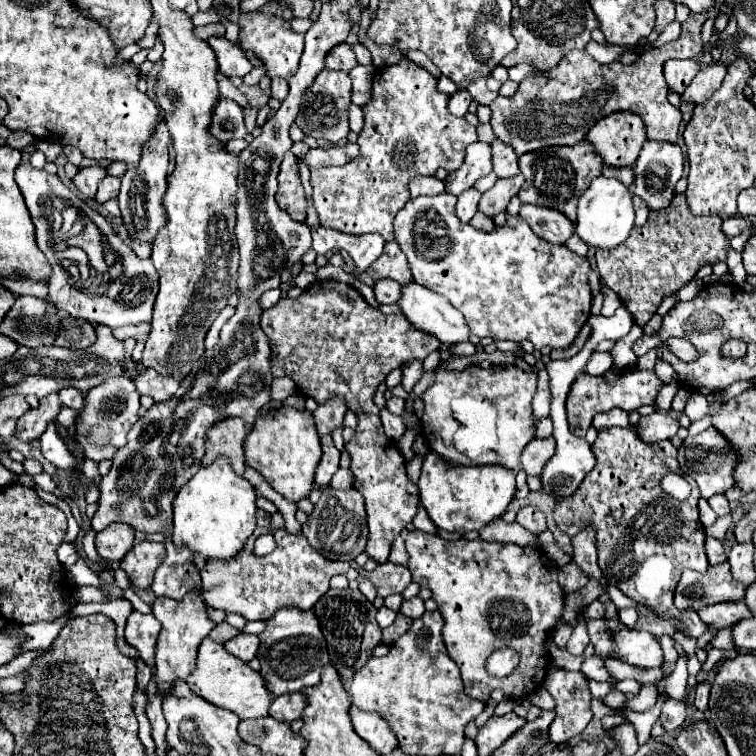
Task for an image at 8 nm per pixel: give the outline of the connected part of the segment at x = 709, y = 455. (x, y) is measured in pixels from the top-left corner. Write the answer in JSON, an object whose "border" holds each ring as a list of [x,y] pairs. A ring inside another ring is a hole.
{"border":[[[713,427],[705,429],[697,437],[687,437],[679,447],[679,467],[687,477],[691,477],[697,483],[701,497],[705,499],[733,487],[735,463],[737,463],[735,451],[731,451],[731,445],[727,445],[727,439],[723,439]]]}

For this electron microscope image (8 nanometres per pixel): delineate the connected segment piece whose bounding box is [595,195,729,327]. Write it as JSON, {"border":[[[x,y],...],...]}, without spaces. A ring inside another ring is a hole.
{"border":[[[675,195],[667,211],[651,211],[643,227],[635,227],[619,247],[597,251],[601,281],[613,289],[637,325],[645,325],[661,301],[687,285],[699,267],[725,261],[729,239],[721,231],[721,217],[695,217],[687,211],[685,195]]]}

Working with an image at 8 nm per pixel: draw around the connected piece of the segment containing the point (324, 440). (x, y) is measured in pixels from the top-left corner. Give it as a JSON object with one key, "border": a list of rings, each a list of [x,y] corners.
{"border":[[[321,437],[321,447],[323,447],[323,457],[315,473],[315,485],[329,485],[333,473],[339,469],[339,451],[333,445],[331,437]]]}

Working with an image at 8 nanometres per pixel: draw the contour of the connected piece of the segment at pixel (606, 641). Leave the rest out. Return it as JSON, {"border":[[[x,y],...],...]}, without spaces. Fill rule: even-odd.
{"border":[[[583,607],[579,609],[577,617],[585,619],[587,633],[597,657],[605,659],[611,655],[613,659],[621,659],[643,669],[663,665],[663,651],[651,633],[629,629],[623,623],[615,625],[611,619],[589,619],[583,613]]]}

